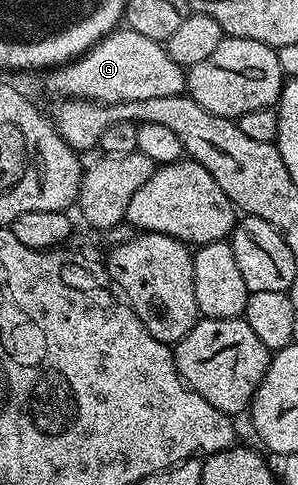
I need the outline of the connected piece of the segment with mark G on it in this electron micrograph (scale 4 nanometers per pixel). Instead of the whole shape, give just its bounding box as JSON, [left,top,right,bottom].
[47,29,187,103]

